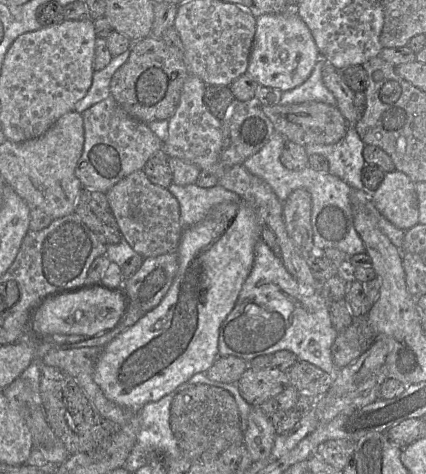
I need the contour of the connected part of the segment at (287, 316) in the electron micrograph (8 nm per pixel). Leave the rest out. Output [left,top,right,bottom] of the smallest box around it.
[218,238,337,374]

